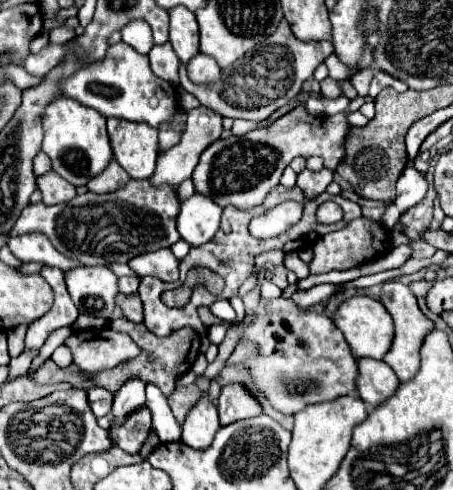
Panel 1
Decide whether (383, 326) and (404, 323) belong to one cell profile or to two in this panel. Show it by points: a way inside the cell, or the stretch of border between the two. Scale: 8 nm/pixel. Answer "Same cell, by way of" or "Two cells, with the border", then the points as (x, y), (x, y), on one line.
Two cells, with the border (378, 300), (389, 312), (394, 325), (393, 342), (389, 351), (385, 353), (383, 360)

